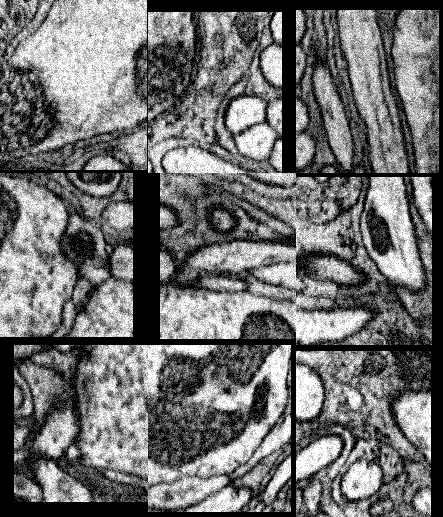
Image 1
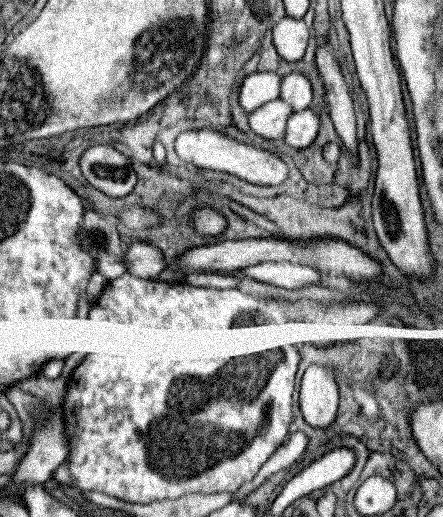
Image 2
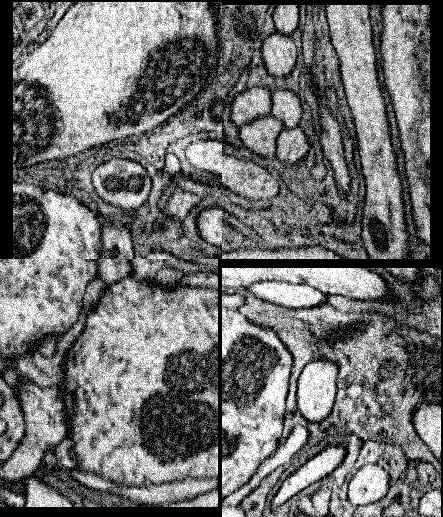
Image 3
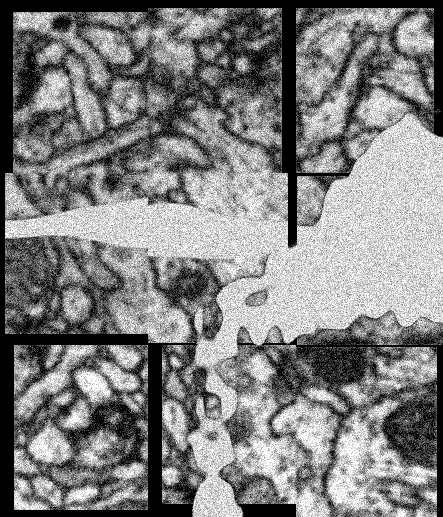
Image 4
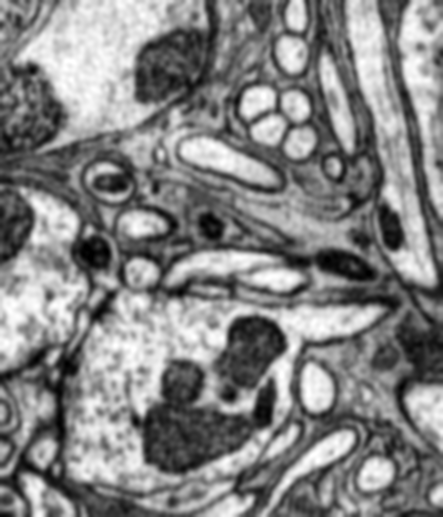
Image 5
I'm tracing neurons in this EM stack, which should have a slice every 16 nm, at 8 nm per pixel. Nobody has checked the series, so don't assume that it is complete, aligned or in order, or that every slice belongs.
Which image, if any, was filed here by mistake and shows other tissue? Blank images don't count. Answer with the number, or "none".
4

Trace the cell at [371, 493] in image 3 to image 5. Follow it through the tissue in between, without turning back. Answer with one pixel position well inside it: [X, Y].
[378, 474]

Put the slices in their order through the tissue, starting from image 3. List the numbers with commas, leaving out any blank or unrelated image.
3, 2, 1, 5

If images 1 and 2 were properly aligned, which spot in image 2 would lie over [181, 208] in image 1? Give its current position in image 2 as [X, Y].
[169, 211]

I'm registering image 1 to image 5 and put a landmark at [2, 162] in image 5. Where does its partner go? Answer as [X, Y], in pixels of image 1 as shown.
[1, 159]

